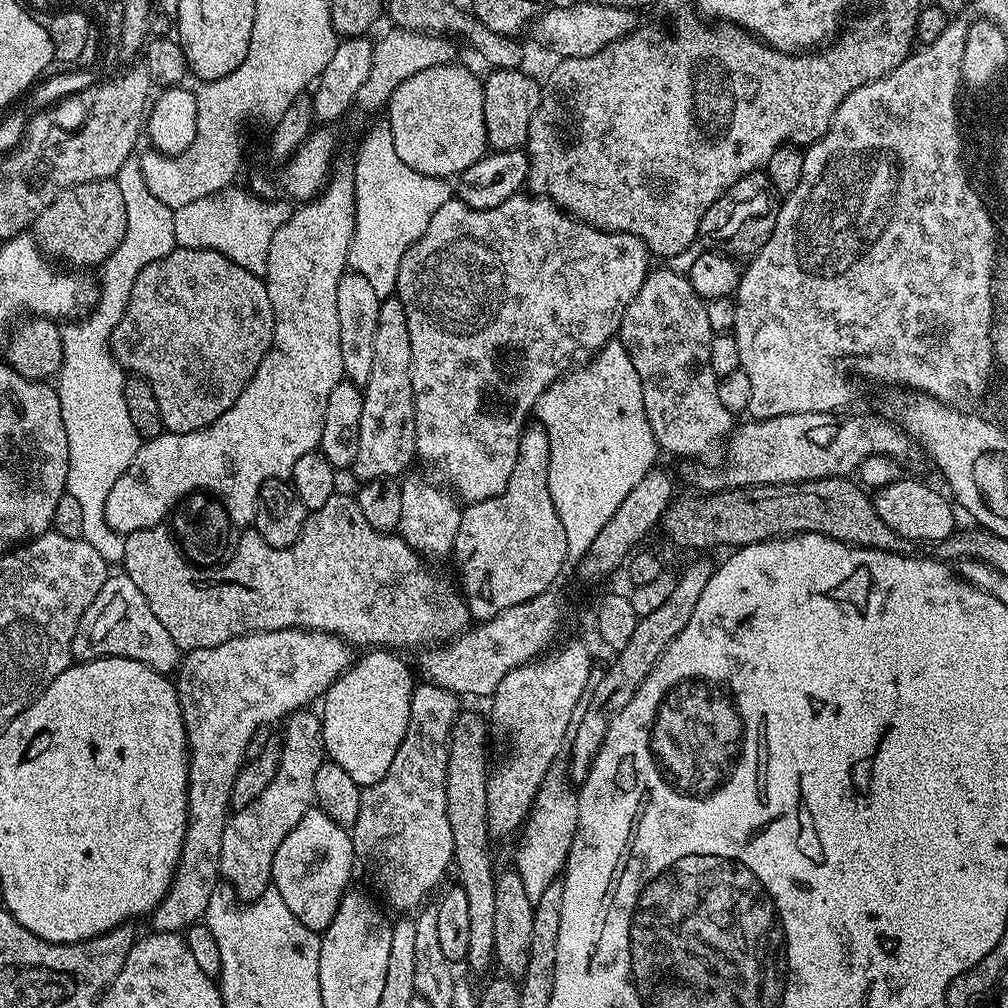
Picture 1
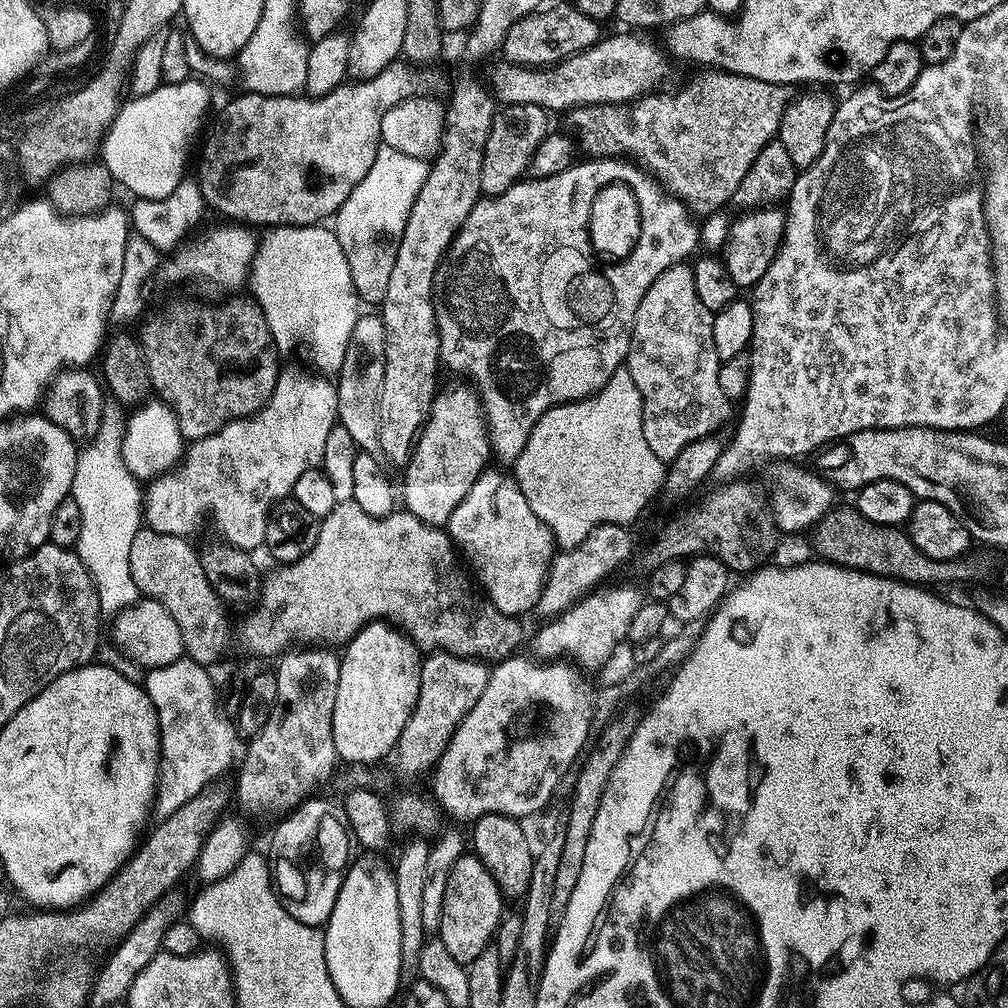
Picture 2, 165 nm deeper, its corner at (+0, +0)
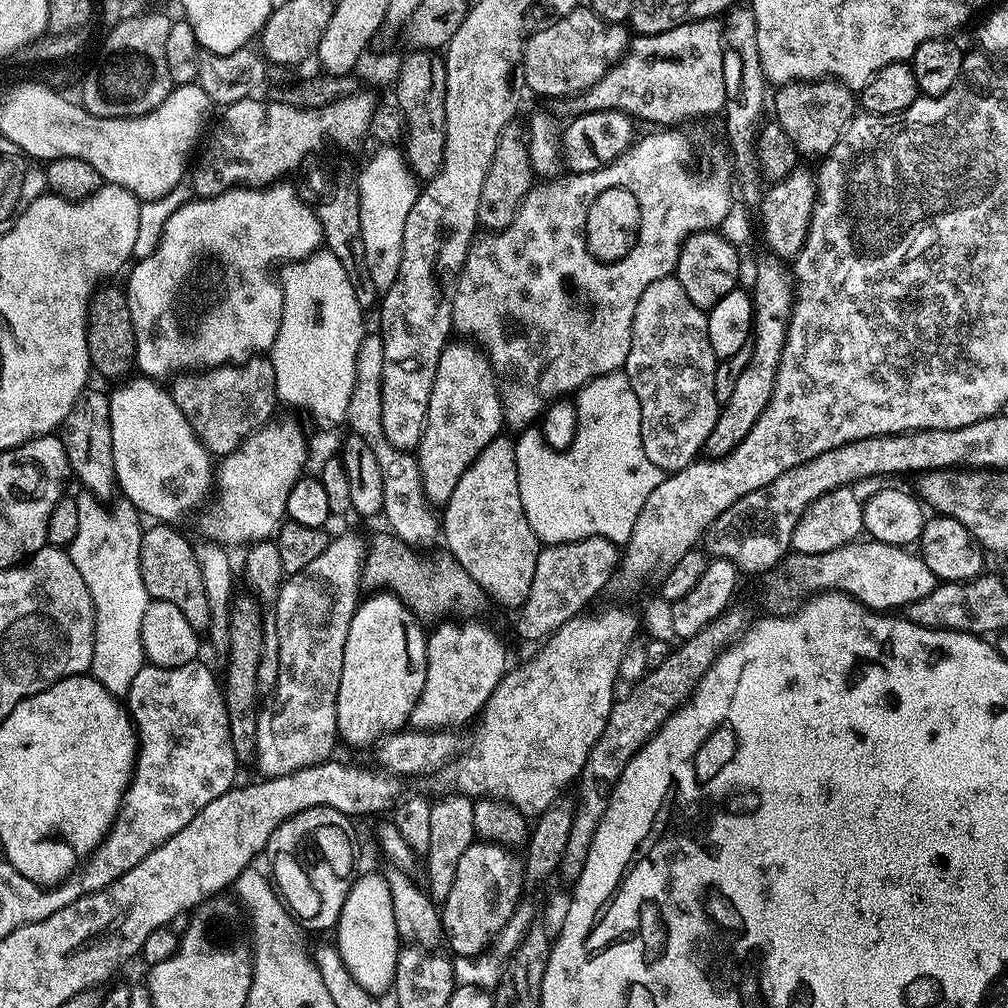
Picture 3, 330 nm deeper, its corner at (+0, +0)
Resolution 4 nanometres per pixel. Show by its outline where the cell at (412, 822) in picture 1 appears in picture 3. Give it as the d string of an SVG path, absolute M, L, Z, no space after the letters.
M468 618L465 624L444 624L448 622L440 622L435 625L433 632L427 633L426 639L428 642L428 649L426 650L426 686L422 686L422 694L418 698L418 702L411 712L409 725L417 731L441 731L447 728L459 728L458 726L467 722L471 716L479 717L484 711L484 705L488 703L488 699L492 697L492 691L499 685L500 681L504 679L506 673L509 671L510 663L508 664L508 648L500 641L500 636L492 628L487 628L484 624L479 624L476 620Z

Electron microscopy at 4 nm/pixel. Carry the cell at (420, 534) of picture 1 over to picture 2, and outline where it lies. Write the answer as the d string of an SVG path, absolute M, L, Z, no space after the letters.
M466 386L464 388L448 388L437 391L432 397L432 409L428 411L428 420L414 441L412 456L407 462L404 472L404 488L402 484L402 504L409 512L413 512L422 522L433 526L447 525L450 514L470 494L470 486L479 478L490 464L487 429L484 416L476 394Z

